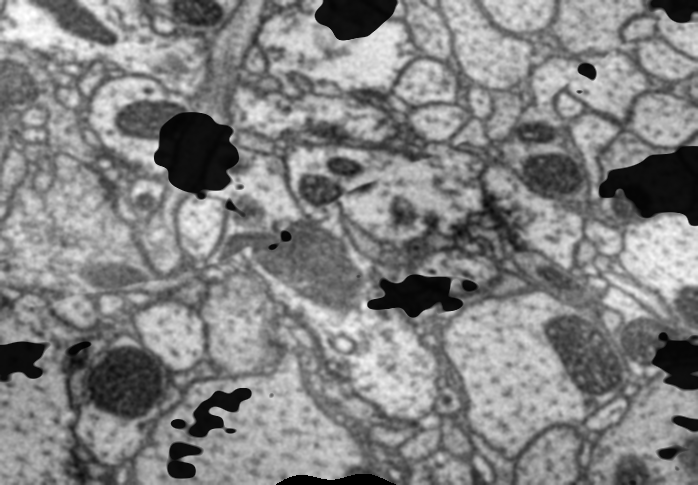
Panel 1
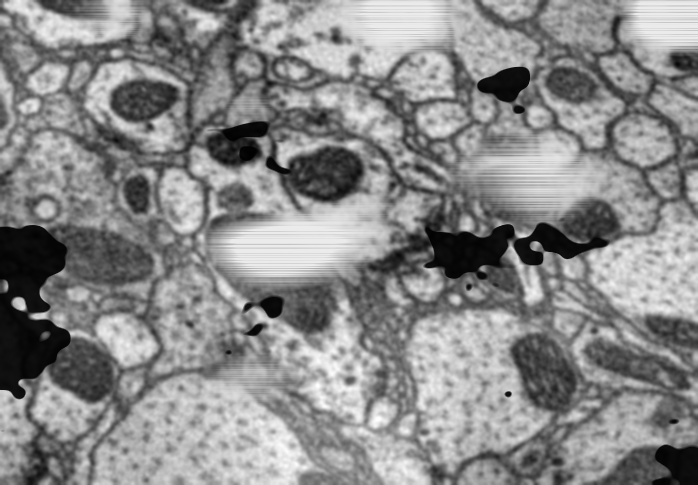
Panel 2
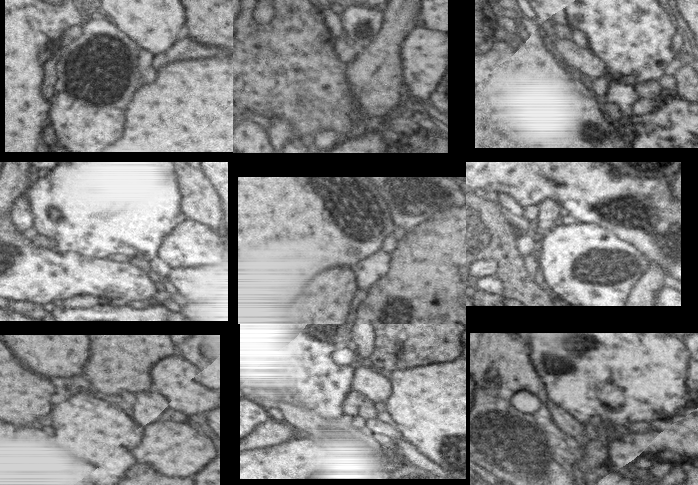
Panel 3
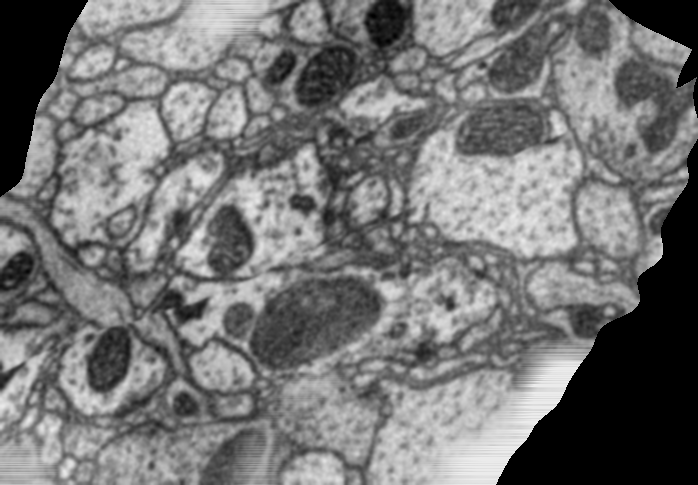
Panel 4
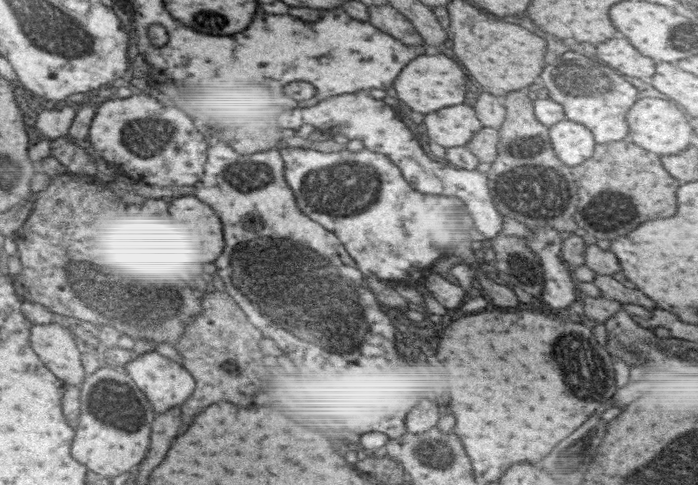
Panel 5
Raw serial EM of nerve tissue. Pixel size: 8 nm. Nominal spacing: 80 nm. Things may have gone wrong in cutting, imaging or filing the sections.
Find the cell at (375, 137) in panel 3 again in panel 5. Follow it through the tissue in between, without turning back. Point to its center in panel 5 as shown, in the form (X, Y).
(166, 383)

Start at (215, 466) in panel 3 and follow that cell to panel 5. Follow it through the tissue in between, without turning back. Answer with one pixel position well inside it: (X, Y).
(685, 167)

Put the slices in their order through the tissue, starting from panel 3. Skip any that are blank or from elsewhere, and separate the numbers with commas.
3, 1, 4, 2, 5

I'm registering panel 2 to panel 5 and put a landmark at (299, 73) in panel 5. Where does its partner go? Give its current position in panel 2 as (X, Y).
(296, 54)

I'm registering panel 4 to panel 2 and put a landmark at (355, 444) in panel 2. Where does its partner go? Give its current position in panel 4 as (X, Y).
(512, 320)

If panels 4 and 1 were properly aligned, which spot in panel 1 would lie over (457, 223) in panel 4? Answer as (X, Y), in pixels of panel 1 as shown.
(467, 345)

